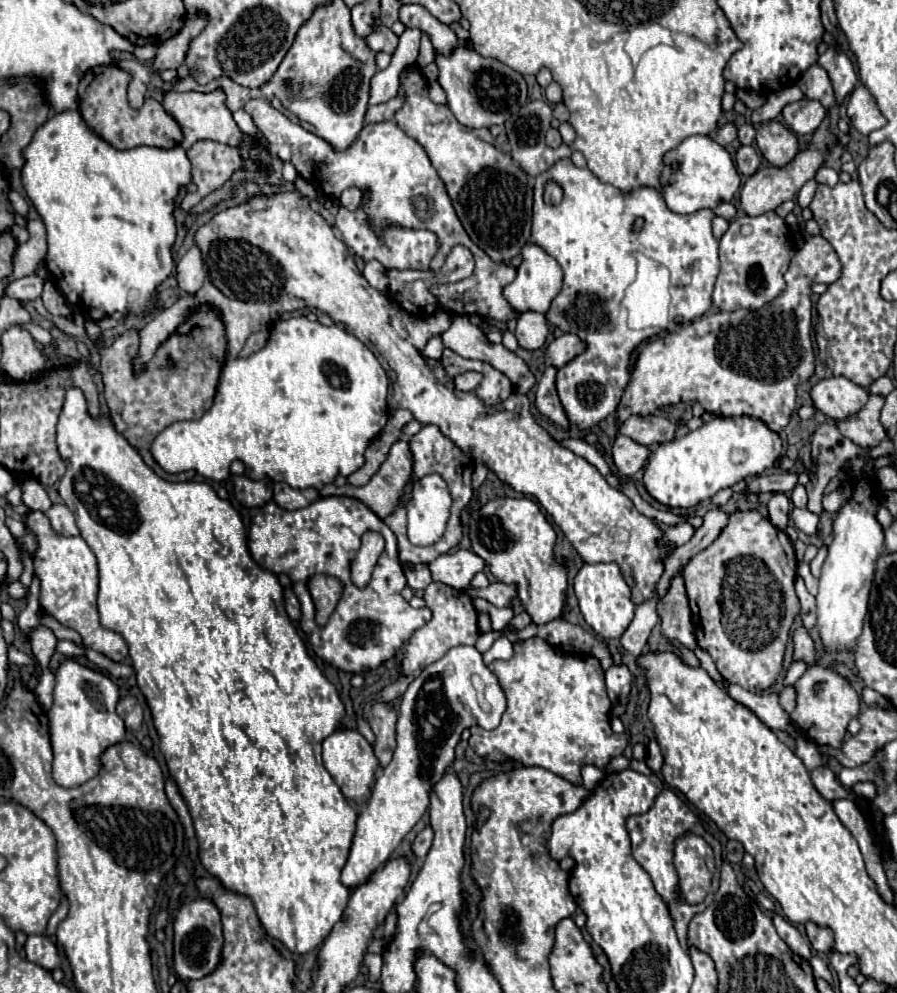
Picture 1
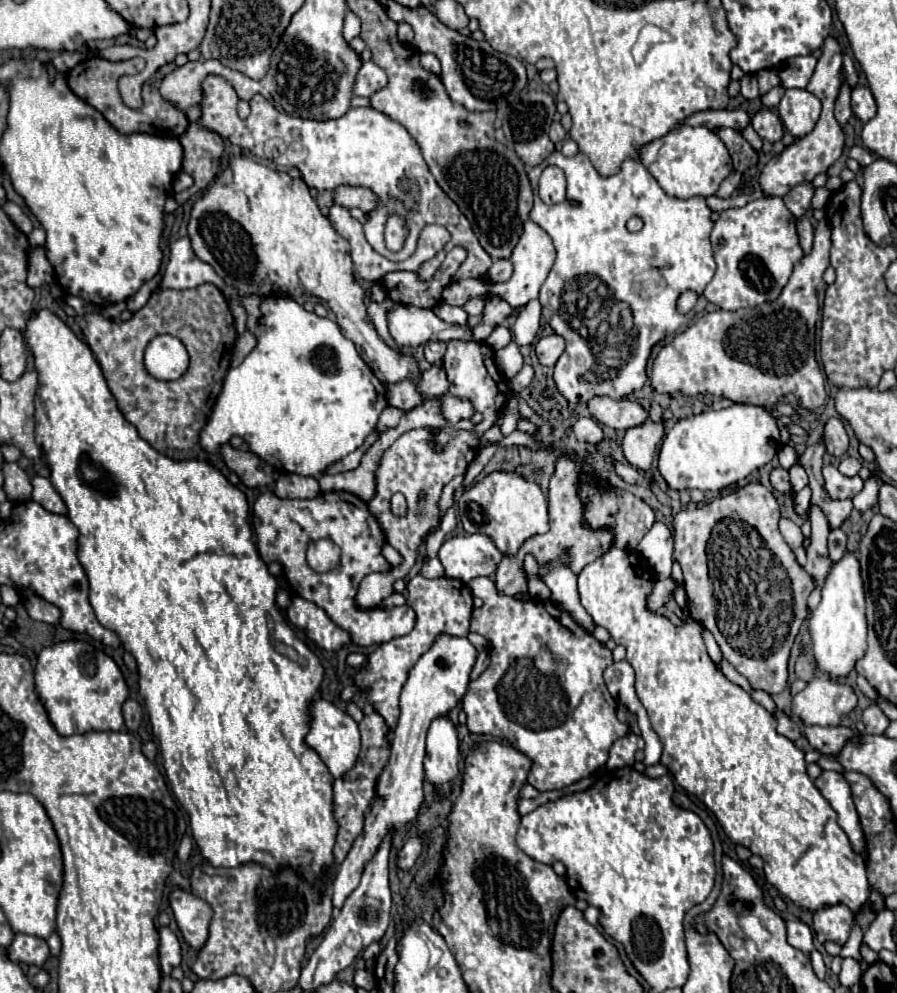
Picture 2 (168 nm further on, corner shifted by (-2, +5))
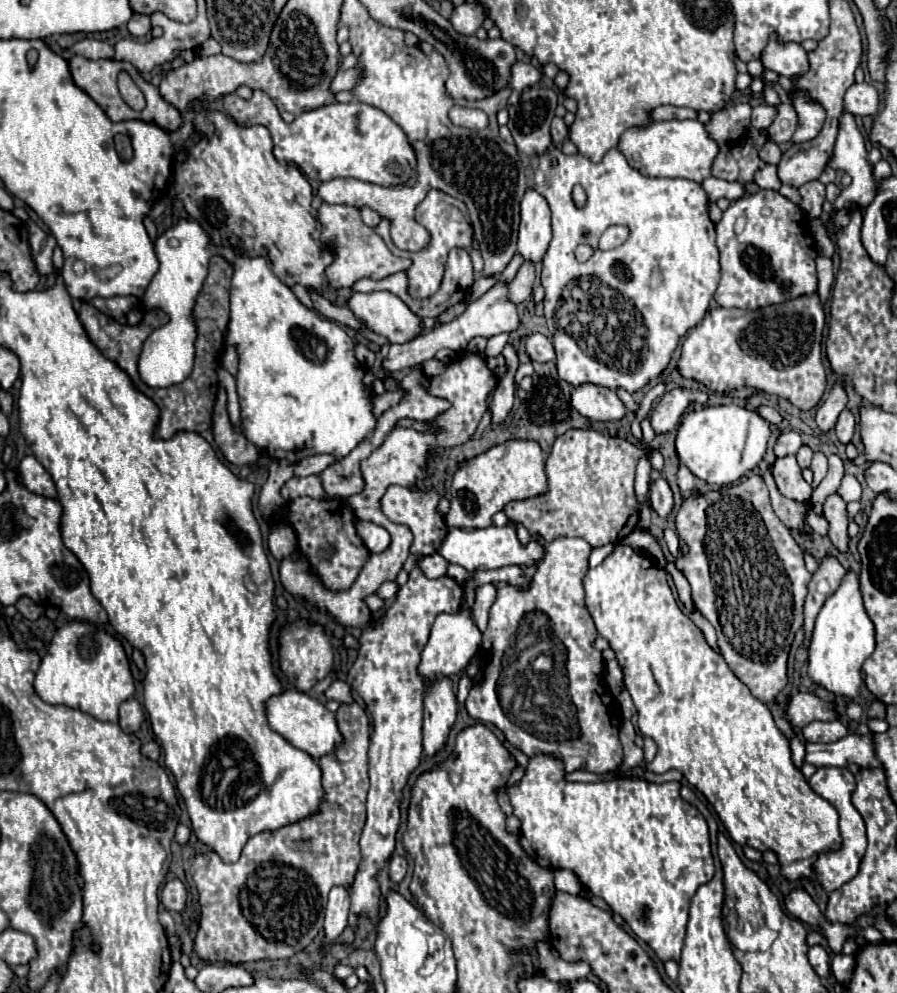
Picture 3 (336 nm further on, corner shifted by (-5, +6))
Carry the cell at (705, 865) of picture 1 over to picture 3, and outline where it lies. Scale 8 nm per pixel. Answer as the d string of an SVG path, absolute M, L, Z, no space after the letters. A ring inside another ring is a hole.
M532 755L526 767L524 777L510 785L510 787L500 787L496 793L506 793L510 797L510 803L514 807L514 815L520 819L520 845L522 849L528 853L530 859L534 859L540 867L544 869L570 869L576 873L576 877L580 879L582 887L588 889L592 895L602 897L614 913L620 913L624 917L624 921L630 925L630 929L642 939L646 941L656 955L662 961L668 959L676 959L678 961L678 953L682 951L682 937L686 935L686 923L688 923L688 907L690 907L690 899L696 893L696 889L702 883L708 883L714 875L714 861L712 861L712 853L710 853L710 837L708 837L708 825L704 821L704 817L698 813L696 807L692 807L690 803L686 803L680 797L680 783L648 783L646 779L638 779L638 777L620 777L620 779L612 779L612 781L600 781L600 783L572 783L566 781L566 773L564 773L564 763L554 757L554 755Z

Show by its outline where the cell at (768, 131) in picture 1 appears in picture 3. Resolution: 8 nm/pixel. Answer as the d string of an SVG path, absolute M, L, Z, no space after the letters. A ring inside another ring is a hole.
M760 103L752 109L752 125L756 129L768 129L776 117L776 107Z

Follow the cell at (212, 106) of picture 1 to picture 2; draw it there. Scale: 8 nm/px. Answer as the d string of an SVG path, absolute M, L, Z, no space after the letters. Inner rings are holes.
M207 76L201 84L201 92L203 92L201 118L197 122L201 128L213 130L219 136L229 138L231 144L255 154L257 158L265 158L273 164L295 166L301 172L307 186L311 188L335 190L335 186L343 186L343 184L369 188L377 196L377 206L371 212L367 212L367 222L363 230L367 242L385 258L393 262L409 258L415 250L415 242L419 238L421 228L425 224L439 224L449 230L451 240L433 260L427 260L419 268L419 278L423 280L431 278L445 260L445 254L455 246L463 246L467 248L469 258L466 258L463 266L460 266L453 281L468 278L487 280L487 270L491 268L493 258L481 248L479 240L471 230L469 220L461 214L457 204L435 182L427 162L423 160L419 144L411 138L407 128L391 120L387 114L375 108L353 108L351 114L345 114L337 120L327 120L327 122L301 120L285 112L279 112L261 94L255 94L251 98L251 114L245 120L241 120L235 108L237 94L225 78ZM391 214L401 216L409 228L405 244L399 252L391 252L383 240L385 224Z

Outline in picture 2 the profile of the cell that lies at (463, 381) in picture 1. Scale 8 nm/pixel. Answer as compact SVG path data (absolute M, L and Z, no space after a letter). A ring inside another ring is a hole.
M431 366L429 370L425 370L421 376L421 382L419 382L419 390L423 390L423 394L427 394L427 396L447 394L449 386L451 386L451 382L441 366Z

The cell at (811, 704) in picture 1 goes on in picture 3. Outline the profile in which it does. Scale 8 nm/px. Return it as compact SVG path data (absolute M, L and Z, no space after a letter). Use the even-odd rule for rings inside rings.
M796 693L784 711L784 719L794 729L802 729L812 721L832 721L834 717L836 713L824 711L824 701L812 693Z

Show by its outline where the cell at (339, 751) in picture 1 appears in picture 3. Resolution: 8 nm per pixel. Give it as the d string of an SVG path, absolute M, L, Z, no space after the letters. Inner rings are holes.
M284 689L280 695L272 695L266 701L266 717L276 733L280 733L296 749L308 753L312 759L320 759L322 755L332 753L334 745L342 741L342 735L338 733L334 721L334 713L330 713L324 705L320 705L316 699L308 697L306 693L294 689Z

